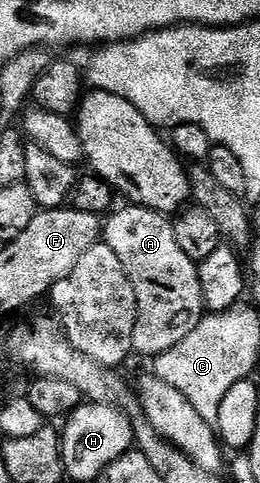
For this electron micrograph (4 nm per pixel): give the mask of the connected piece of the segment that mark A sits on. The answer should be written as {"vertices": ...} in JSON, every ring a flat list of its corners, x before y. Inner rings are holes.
{"vertices":[[133,204,117,210,105,219,104,241,124,264,124,272,128,272,136,292,138,315,132,332,133,353,154,360,180,344,204,317,198,267,184,256,176,241,173,221,167,215]]}

